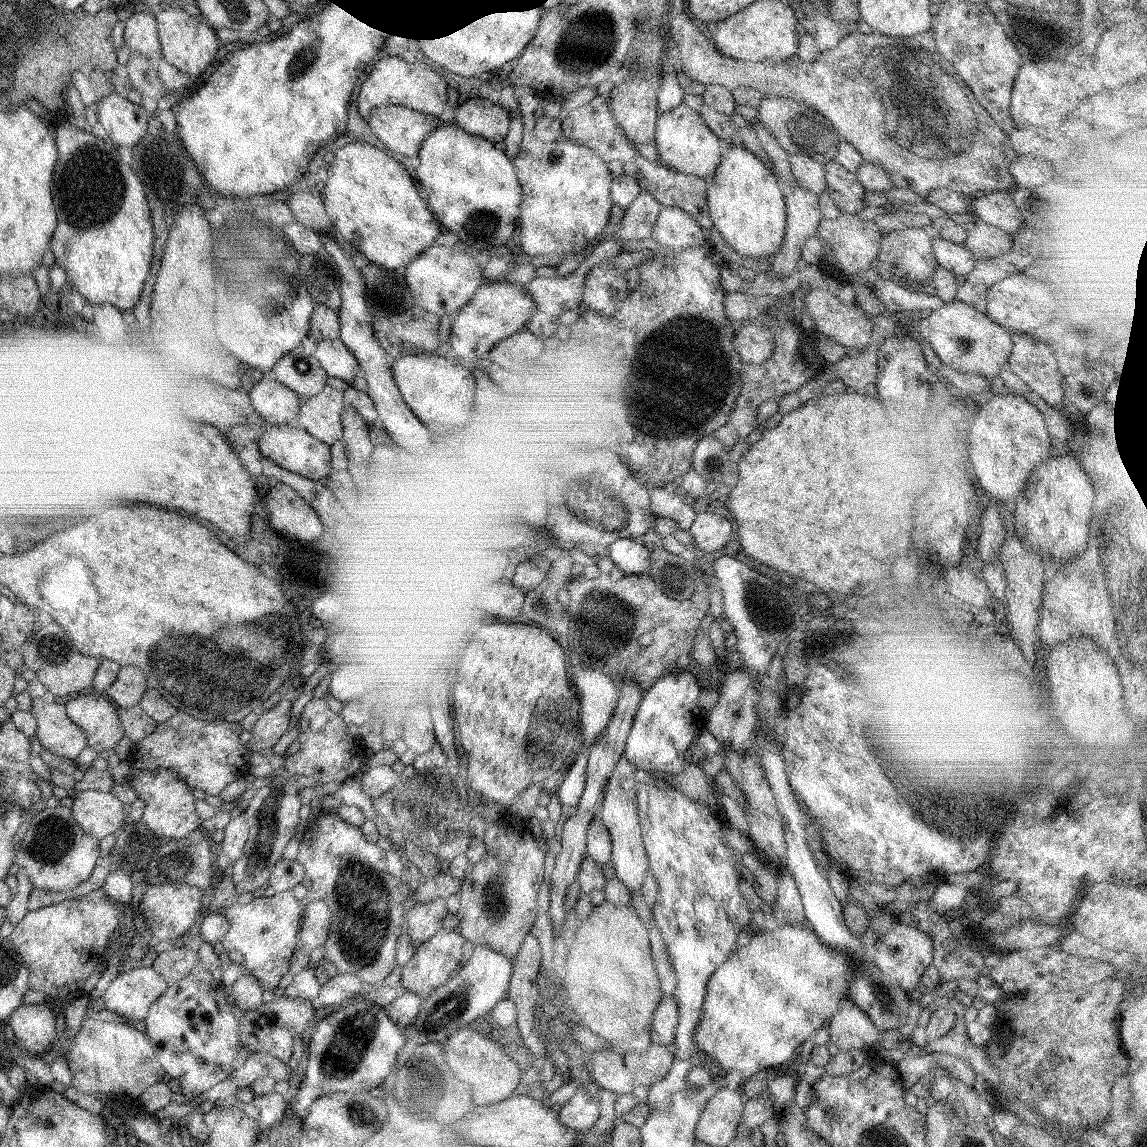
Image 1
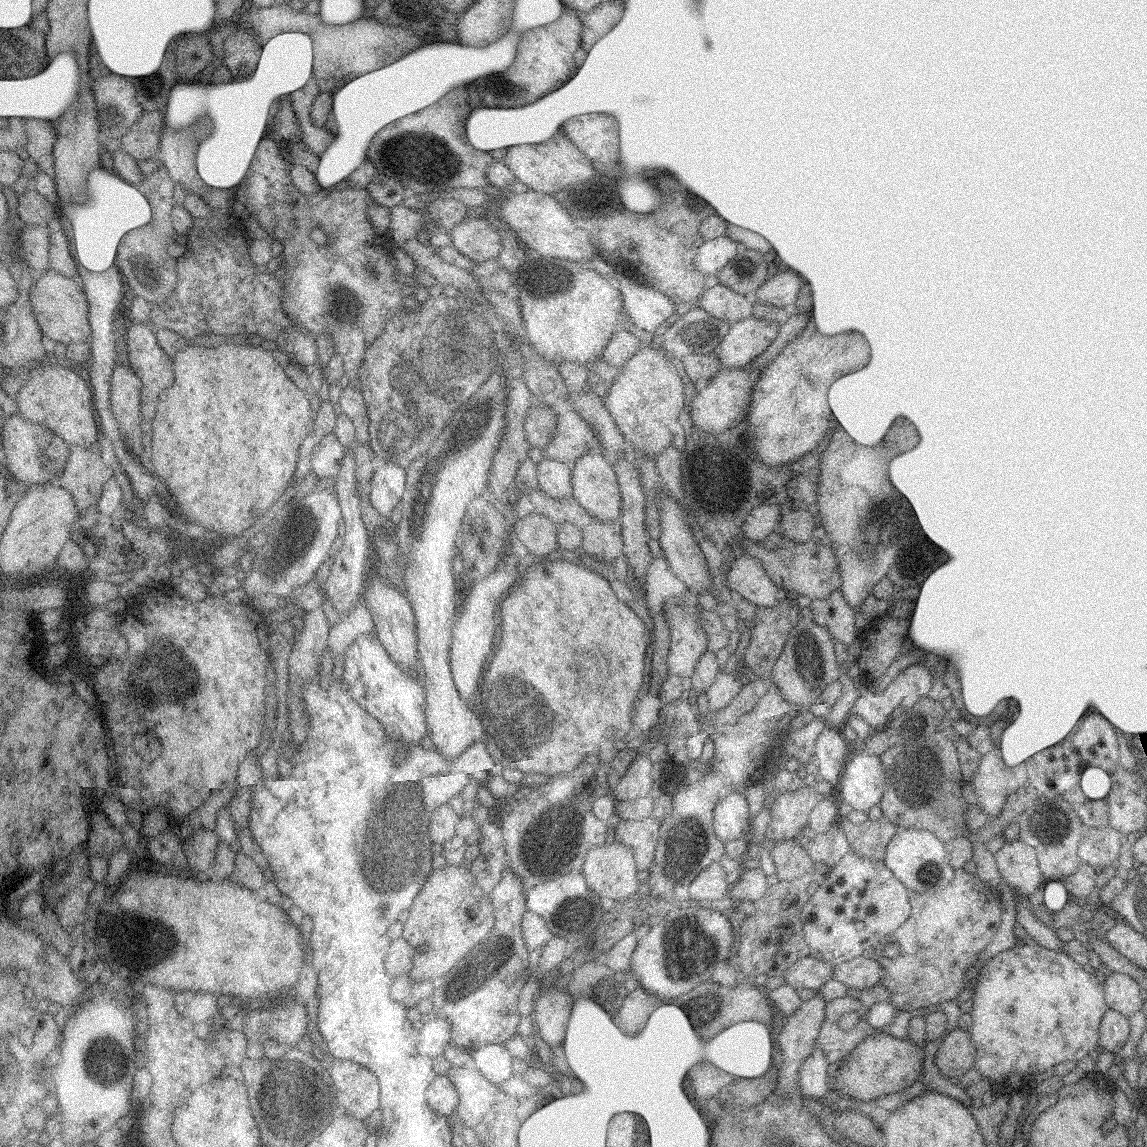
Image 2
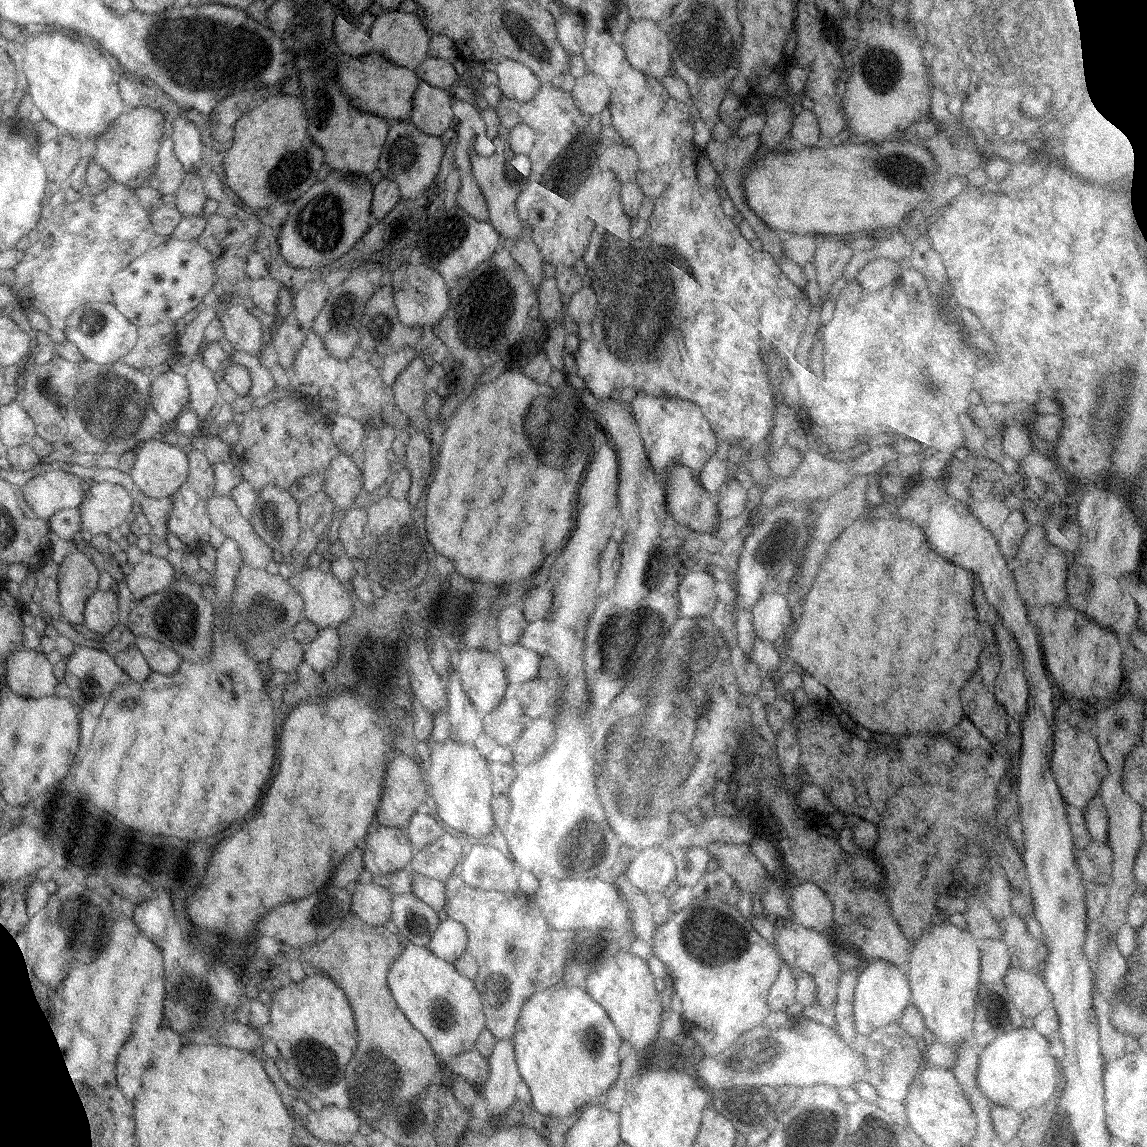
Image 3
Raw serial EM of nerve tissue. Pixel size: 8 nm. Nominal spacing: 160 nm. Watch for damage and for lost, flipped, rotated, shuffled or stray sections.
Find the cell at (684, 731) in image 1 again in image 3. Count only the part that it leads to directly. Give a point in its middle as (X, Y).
(673, 430)

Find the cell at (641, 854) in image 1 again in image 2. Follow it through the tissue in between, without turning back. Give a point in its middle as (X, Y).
(436, 491)

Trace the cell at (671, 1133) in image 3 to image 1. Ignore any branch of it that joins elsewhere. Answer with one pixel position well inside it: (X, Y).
(471, 188)

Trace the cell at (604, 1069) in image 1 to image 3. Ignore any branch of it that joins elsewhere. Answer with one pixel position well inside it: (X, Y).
(591, 94)

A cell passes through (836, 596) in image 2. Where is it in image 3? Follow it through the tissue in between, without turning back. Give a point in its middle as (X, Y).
(227, 517)

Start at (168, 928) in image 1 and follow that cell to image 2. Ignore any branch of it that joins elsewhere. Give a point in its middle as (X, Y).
(862, 781)

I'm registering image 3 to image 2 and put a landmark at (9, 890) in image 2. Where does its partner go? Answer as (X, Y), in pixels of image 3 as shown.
(1002, 189)

